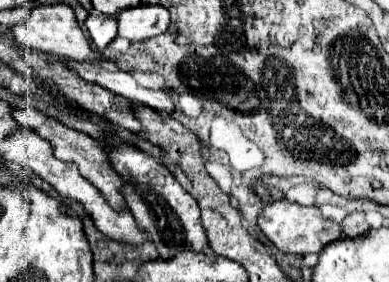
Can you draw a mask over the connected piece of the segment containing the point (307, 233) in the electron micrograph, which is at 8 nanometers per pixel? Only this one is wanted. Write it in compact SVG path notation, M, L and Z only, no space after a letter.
M289 200L271 202L259 216L259 228L281 252L301 254L301 256L309 252L321 252L329 242L339 240L343 236L341 226L333 220L323 218L317 206L301 206Z

